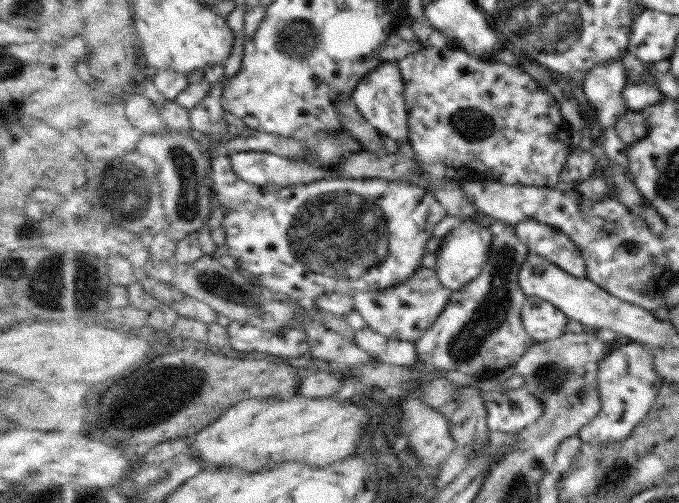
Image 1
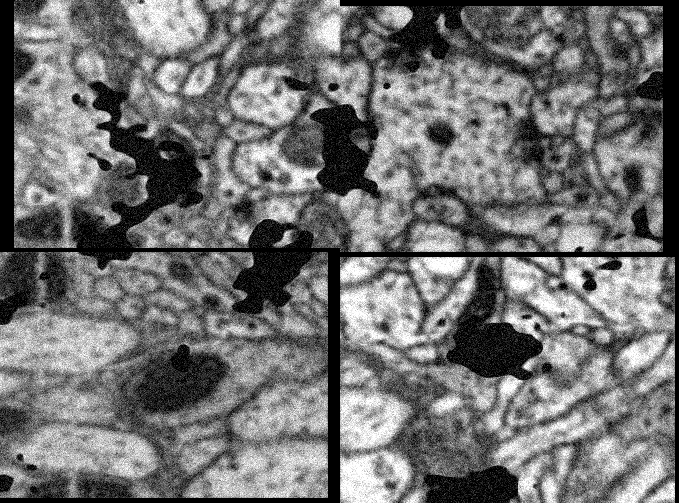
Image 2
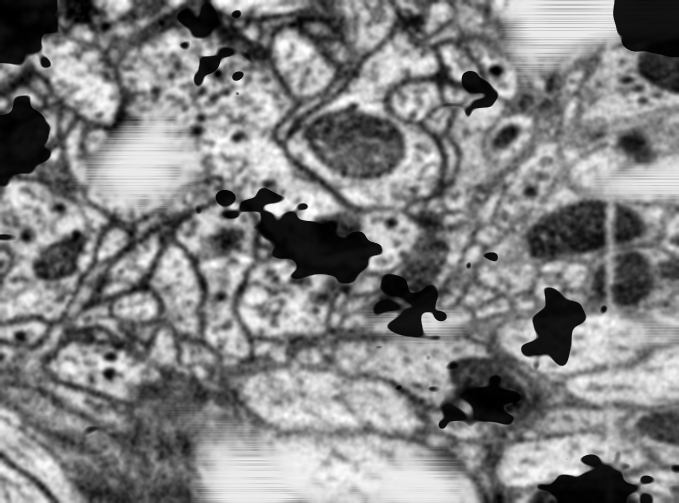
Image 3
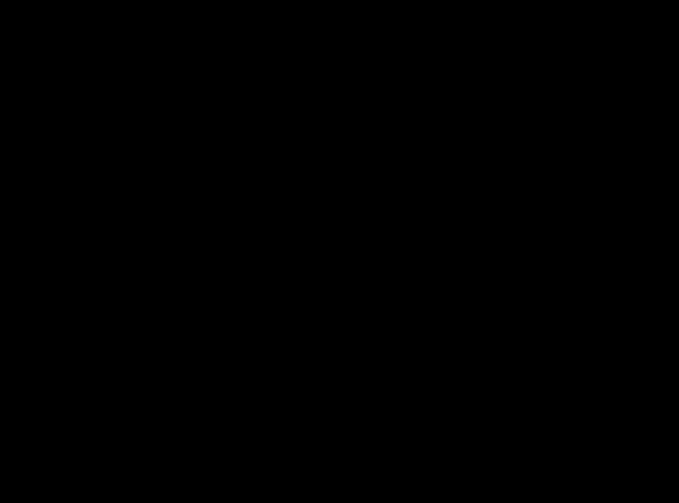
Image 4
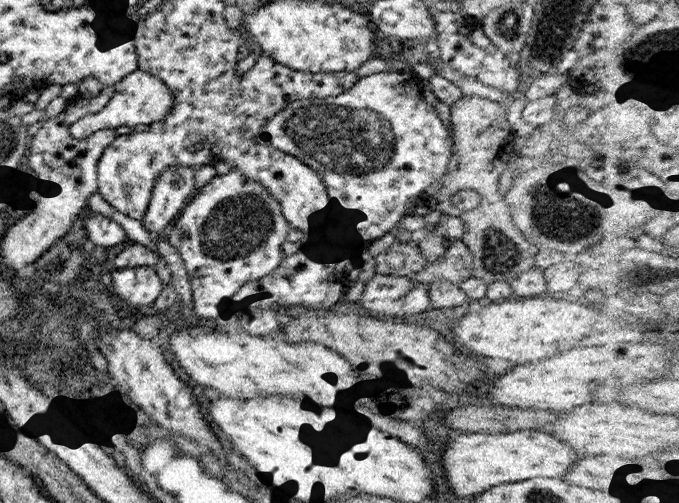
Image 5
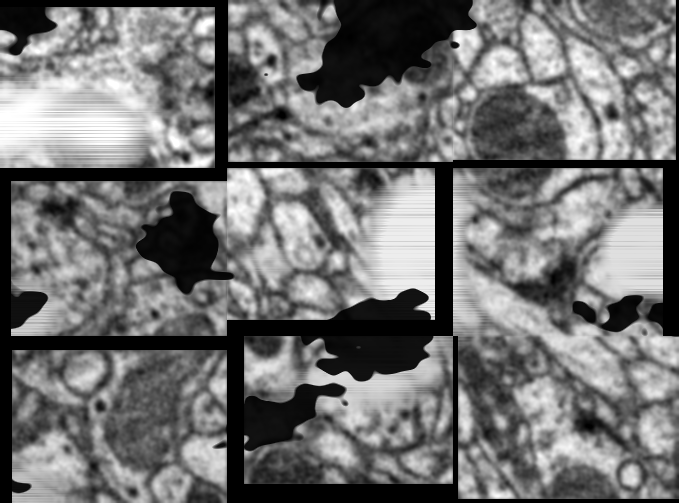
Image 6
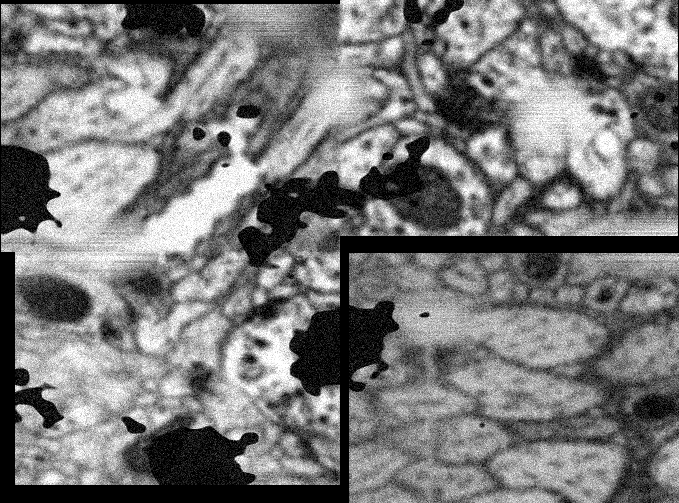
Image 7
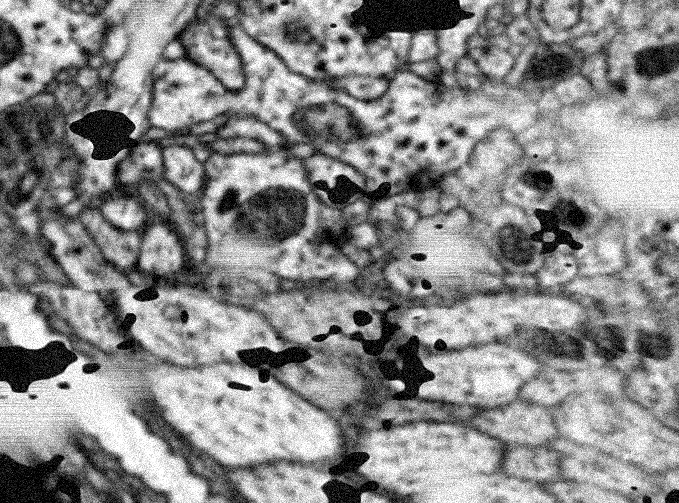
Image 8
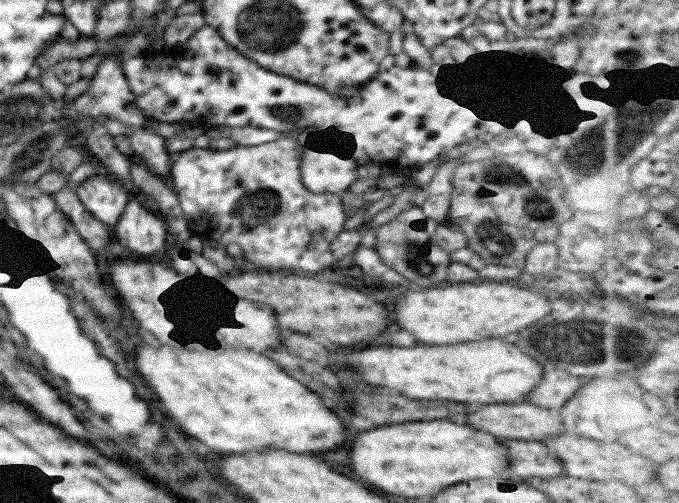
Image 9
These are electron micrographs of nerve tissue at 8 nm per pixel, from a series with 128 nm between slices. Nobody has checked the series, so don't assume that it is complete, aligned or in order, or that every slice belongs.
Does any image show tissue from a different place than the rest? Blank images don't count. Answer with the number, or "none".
6

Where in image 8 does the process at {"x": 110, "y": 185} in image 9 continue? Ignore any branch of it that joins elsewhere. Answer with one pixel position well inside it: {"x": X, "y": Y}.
{"x": 125, "y": 213}

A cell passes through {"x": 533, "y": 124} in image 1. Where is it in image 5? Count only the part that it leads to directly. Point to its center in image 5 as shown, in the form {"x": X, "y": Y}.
{"x": 215, "y": 113}

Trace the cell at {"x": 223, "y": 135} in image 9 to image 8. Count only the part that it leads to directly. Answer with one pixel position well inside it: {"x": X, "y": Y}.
{"x": 252, "y": 128}

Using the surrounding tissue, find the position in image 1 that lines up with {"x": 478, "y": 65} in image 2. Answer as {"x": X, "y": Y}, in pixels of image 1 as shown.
{"x": 510, "y": 57}

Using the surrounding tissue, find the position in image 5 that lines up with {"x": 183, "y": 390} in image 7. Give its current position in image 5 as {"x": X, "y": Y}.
{"x": 522, "y": 148}

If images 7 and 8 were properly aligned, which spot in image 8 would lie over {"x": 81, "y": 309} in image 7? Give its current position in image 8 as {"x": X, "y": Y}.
{"x": 645, "y": 69}

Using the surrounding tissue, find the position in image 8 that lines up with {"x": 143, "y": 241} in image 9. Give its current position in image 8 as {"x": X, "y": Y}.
{"x": 164, "y": 243}

